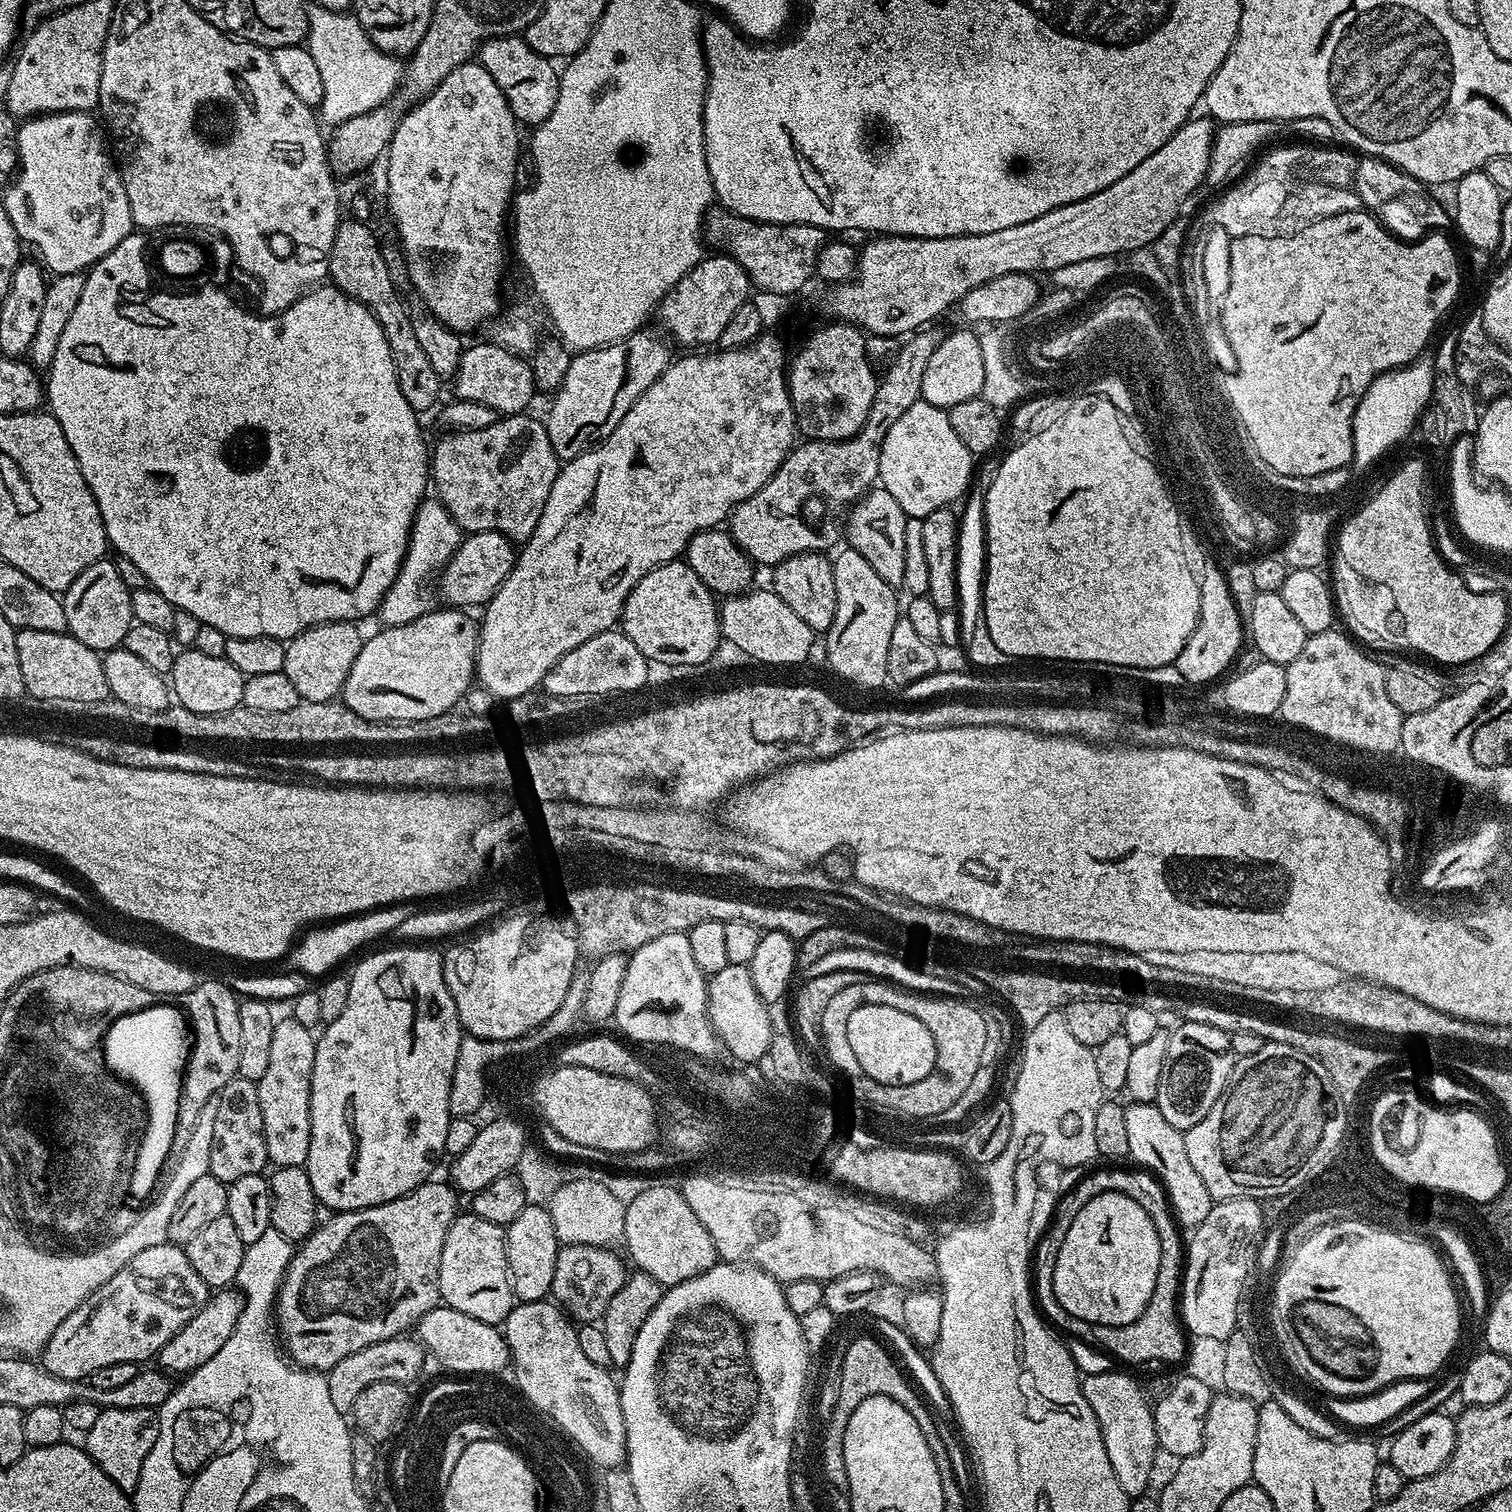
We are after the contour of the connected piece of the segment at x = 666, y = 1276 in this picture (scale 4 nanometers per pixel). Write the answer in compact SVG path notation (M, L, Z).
M652 1184L644 1188L631 1201L627 1201L624 1209L624 1238L623 1247L628 1247L627 1259L636 1263L639 1271L650 1274L660 1284L671 1286L678 1282L686 1282L706 1270L710 1270L718 1263L714 1238L706 1234L706 1226L698 1222L694 1210L686 1202L686 1198L680 1192L679 1187L671 1188L668 1184Z

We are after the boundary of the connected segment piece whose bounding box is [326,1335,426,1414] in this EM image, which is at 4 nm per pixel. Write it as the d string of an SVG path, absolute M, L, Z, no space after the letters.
M407 1335L395 1336L393 1340L383 1340L374 1346L366 1346L350 1358L342 1358L333 1368L328 1369L328 1385L330 1386L330 1399L334 1401L334 1406L339 1412L351 1413L352 1404L366 1390L366 1386L374 1386L374 1382L398 1382L407 1385L408 1380L412 1380L420 1372L420 1367L424 1364L426 1349L419 1339L411 1338Z

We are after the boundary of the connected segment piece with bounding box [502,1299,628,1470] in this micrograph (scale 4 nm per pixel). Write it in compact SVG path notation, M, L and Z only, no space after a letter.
M547 1299L520 1302L513 1307L505 1318L502 1331L508 1344L511 1371L516 1371L516 1384L529 1405L545 1408L546 1414L556 1416L568 1433L576 1436L577 1449L585 1452L600 1470L616 1470L625 1463L628 1447L626 1446L626 1426L622 1422L620 1389L617 1381L612 1380L611 1371L602 1366L594 1366L586 1354L582 1354L582 1345L578 1343L577 1325L555 1303Z

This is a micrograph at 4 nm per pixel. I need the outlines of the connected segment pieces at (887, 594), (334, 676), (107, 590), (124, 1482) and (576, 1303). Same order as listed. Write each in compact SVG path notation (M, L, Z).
M841 547L842 550L832 560L834 570L834 594L836 605L834 606L834 622L830 622L828 631L823 633L824 656L828 664L844 680L857 684L860 688L880 688L886 684L886 653L890 647L890 634L894 630L894 622L901 619L902 608L896 605L897 589L890 587L874 571L874 566L862 558L850 547Z
M351 620L326 622L302 630L302 634L285 643L284 673L298 689L301 701L326 702L337 699L343 693L350 666L354 666L354 658L358 658L365 641L356 628L359 627Z
M111 559L96 560L63 592L62 599L66 612L66 626L69 636L78 638L82 646L90 646L90 650L106 653L123 645L126 630L134 623L130 610L132 589L122 582L122 574L118 574L115 563Z
M101 1408L94 1426L83 1433L82 1447L92 1461L95 1462L123 1492L133 1493L138 1486L138 1478L142 1478L142 1462L146 1462L146 1454L154 1450L154 1442L158 1442L160 1429L159 1415L151 1408L138 1410L118 1410L117 1408Z
M581 1244L563 1245L554 1266L551 1299L573 1321L599 1321L604 1315L606 1306L610 1306L610 1298L614 1298L614 1294L618 1294L618 1290L624 1285L626 1271L624 1272L625 1261L622 1256L621 1260L616 1250L612 1248L582 1246Z

